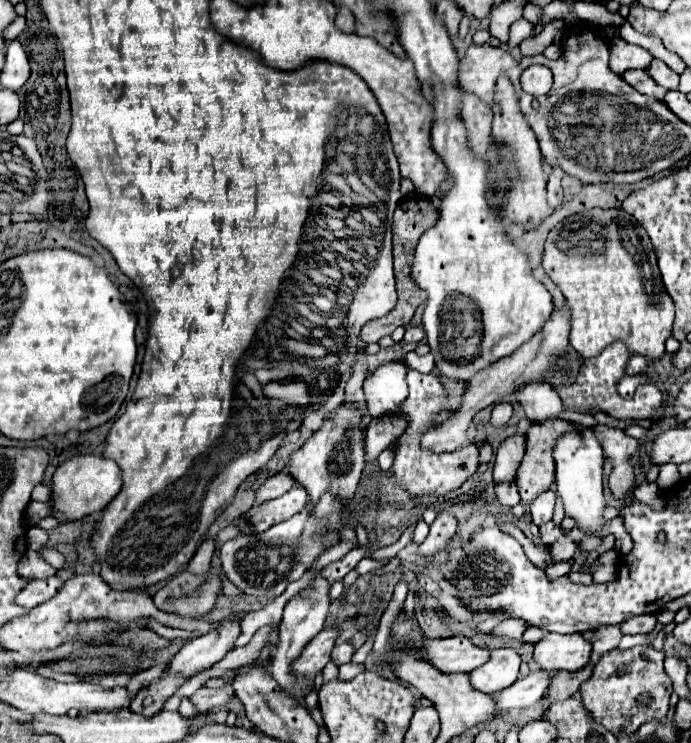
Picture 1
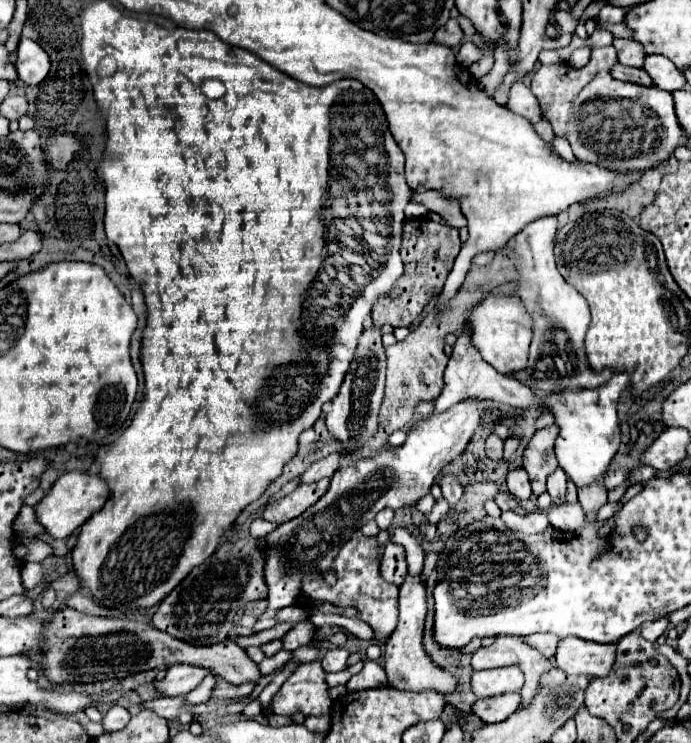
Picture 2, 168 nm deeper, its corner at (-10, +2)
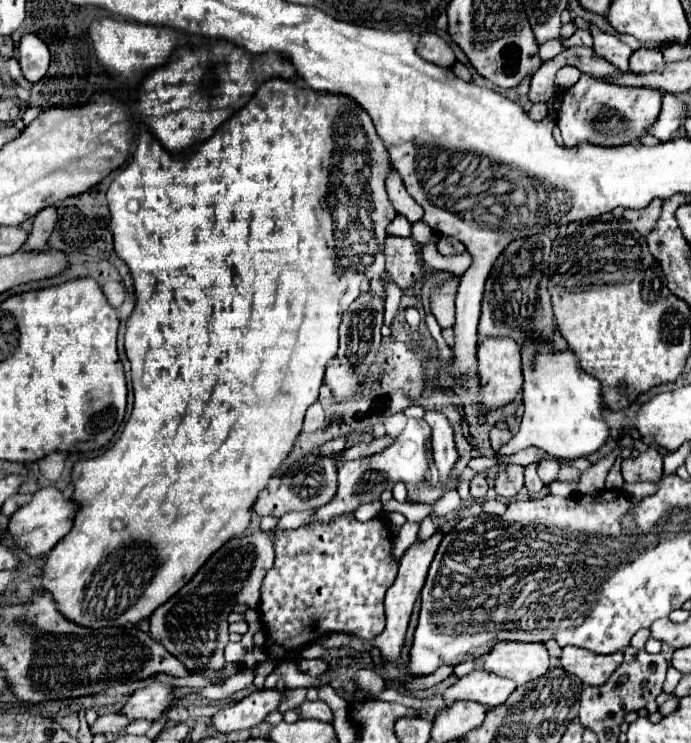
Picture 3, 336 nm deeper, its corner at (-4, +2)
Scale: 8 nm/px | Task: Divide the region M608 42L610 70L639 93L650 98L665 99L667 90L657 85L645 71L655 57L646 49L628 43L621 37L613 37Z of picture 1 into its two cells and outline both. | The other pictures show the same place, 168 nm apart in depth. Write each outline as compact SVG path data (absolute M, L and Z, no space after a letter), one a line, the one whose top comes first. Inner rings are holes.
M613 37L608 40L610 57L609 67L615 75L622 75L624 71L633 69L645 69L655 59L646 49L639 45L626 42L621 37Z
M633 69L624 71L622 75L619 75L628 85L634 87L634 90L643 95L650 96L650 98L656 98L659 100L665 99L667 90L657 85L648 75L645 69Z

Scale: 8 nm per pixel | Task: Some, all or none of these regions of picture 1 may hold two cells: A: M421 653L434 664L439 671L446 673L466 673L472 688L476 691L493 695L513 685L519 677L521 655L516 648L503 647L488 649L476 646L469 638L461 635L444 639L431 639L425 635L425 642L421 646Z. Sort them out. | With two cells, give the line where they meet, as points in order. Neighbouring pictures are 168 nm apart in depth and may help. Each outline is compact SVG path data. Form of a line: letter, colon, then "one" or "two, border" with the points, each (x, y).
A: two, border (491, 650), (490, 656), (485, 662), (466, 673)

